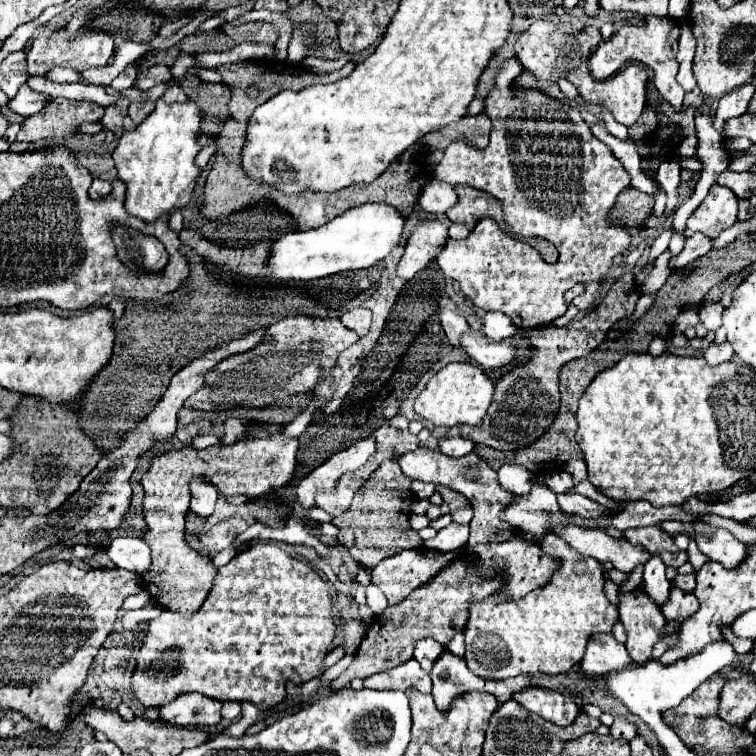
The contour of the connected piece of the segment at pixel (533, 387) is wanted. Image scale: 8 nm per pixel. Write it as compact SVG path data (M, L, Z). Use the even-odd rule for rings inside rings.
M626 273L606 293L604 301L590 313L586 313L582 319L572 321L570 325L562 327L550 325L544 328L534 328L523 331L524 336L530 339L530 361L524 365L515 366L512 371L504 373L496 383L494 399L488 409L488 415L484 417L482 425L470 427L470 425L456 425L446 435L448 437L464 437L474 443L482 443L500 451L516 451L522 447L532 445L546 433L546 429L554 423L558 405L560 405L560 391L558 391L558 375L562 365L566 365L572 359L584 357L590 351L594 351L606 331L624 317L630 317L634 313L636 301L640 297L638 285L634 283L634 275Z

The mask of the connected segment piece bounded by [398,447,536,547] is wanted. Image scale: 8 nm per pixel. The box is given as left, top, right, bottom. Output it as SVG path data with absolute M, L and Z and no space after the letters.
M422 447L422 449L406 453L402 459L398 459L398 463L402 467L402 473L410 479L420 479L426 483L440 483L440 485L452 487L454 491L468 497L468 501L474 507L474 517L470 521L470 539L468 539L470 547L478 545L478 543L502 543L502 541L508 541L510 537L518 537L518 539L532 543L532 545L536 543L532 539L526 539L520 533L520 529L502 521L500 513L510 505L514 495L506 493L498 487L500 481L498 481L496 471L490 467L490 463L486 459L478 457L476 453L468 453L464 457L448 457L442 451L432 451L432 449Z

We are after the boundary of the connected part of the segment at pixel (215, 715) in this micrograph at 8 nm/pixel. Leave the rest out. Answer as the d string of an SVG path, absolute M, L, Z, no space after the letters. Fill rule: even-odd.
M184 693L170 705L160 707L160 719L172 725L218 725L222 703L202 693Z

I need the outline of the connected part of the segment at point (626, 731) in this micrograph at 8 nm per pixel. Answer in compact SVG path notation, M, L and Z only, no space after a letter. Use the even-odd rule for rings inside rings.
M624 717L614 719L614 723L610 727L610 735L616 739L624 739L624 741L630 741L630 737L634 737L636 733L638 733L638 727Z

